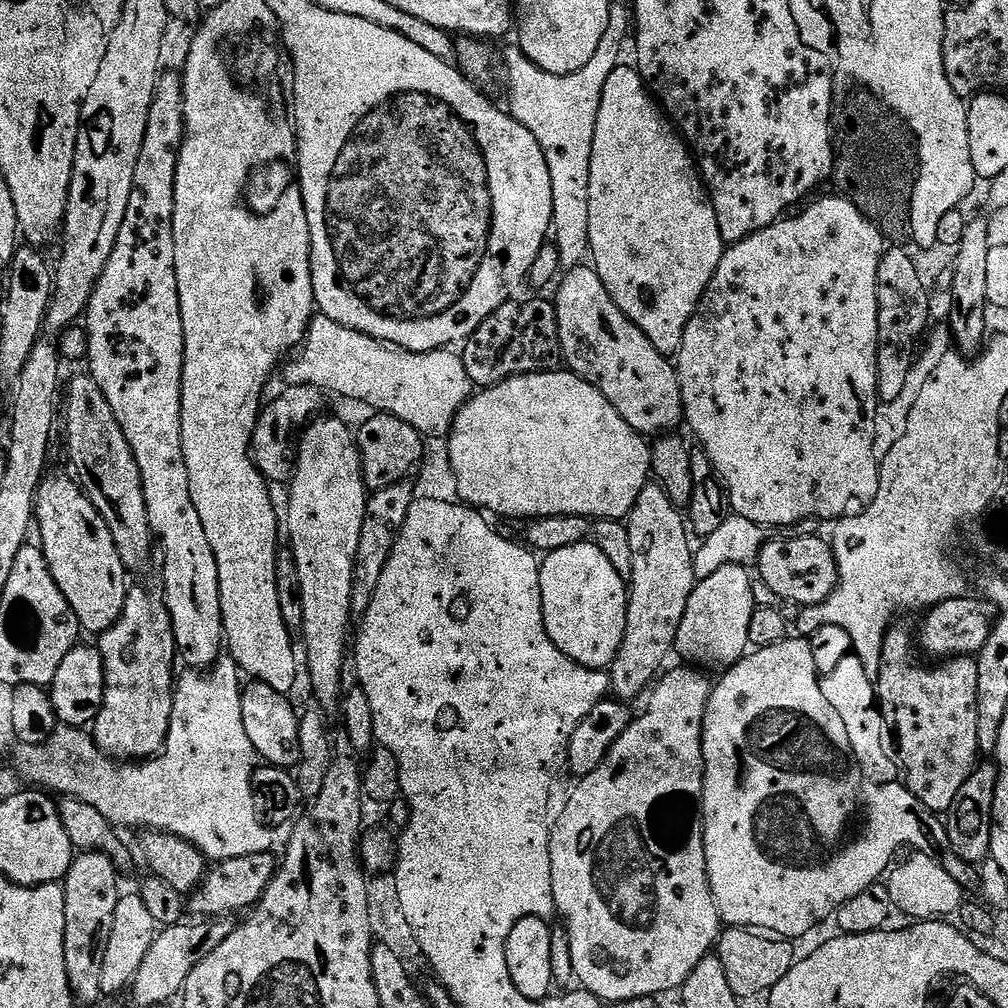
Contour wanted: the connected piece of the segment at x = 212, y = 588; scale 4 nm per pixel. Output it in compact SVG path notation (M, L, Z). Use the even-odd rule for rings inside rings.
M165 71L156 82L156 93L150 106L146 138L142 142L142 150L138 158L138 166L134 174L134 186L130 194L130 206L126 206L126 218L122 222L122 230L118 230L118 238L102 274L92 291L86 313L86 331L88 334L88 354L86 357L87 371L94 382L106 394L106 402L114 410L130 448L134 450L134 458L138 462L138 470L142 474L142 486L146 498L146 510L150 518L153 537L158 541L158 548L164 551L164 588L162 595L168 606L168 613L172 618L172 629L176 635L176 651L179 659L188 663L192 670L207 670L216 663L222 654L226 641L224 638L224 623L222 622L222 606L218 594L218 562L214 562L214 550L210 550L210 541L206 539L206 530L202 530L202 518L198 518L198 510L194 510L194 498L190 498L190 478L186 474L186 458L182 454L182 374L184 373L184 323L180 313L180 295L178 294L178 278L174 270L174 174L176 173L176 154L180 151L180 144L184 140L184 81L181 73Z

